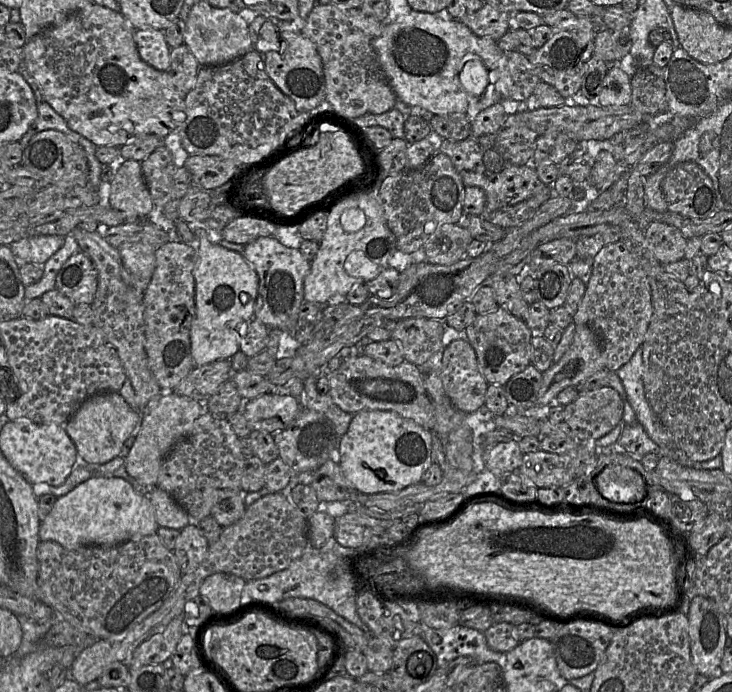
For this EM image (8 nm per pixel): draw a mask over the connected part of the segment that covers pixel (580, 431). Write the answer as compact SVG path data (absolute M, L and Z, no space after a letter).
M610 386L581 391L575 401L564 406L564 421L572 435L581 442L593 442L608 434L622 421L624 404L619 393Z

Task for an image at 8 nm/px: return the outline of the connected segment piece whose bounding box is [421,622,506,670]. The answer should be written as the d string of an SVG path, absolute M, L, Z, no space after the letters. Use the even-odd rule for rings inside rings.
M421 622L421 637L435 653L438 667L459 656L468 656L476 663L497 662L504 670L506 653L492 650L484 632L479 630L459 624L435 629Z

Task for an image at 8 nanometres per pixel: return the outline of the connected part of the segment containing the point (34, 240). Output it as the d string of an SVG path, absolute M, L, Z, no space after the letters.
M61 236L28 237L10 244L10 250L20 266L23 264L44 265L62 248L64 242L64 237Z

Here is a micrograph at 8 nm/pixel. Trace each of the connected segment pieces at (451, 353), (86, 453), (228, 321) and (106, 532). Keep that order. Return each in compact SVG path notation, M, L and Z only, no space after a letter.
M464 338L452 340L444 349L440 379L454 407L465 414L485 405L489 383L482 374L476 353Z
M104 392L86 399L64 424L79 457L87 463L104 464L121 452L124 442L141 425L142 414L132 408L118 392Z
M194 228L198 238L193 275L197 307L190 332L191 353L195 366L229 360L239 351L240 342L255 316L259 279L242 253L208 240L207 230Z
M93 476L56 499L50 513L40 521L39 539L54 541L68 550L91 545L114 547L155 534L158 528L148 496L137 493L123 478Z

